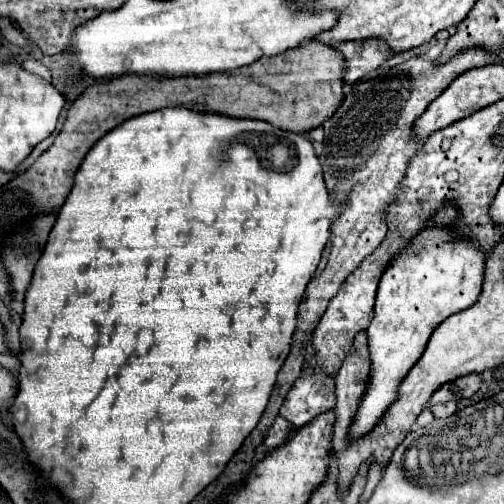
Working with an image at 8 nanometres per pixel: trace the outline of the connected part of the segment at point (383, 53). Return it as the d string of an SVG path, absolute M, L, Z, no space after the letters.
M365 38L365 40L351 40L341 42L335 46L347 60L347 70L343 80L345 82L357 82L365 74L377 70L385 60L389 60L395 52L387 46L383 38Z

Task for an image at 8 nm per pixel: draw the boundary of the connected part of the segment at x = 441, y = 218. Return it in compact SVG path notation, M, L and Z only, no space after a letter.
M455 206L437 210L433 226L429 226L421 238L413 238L413 246L409 246L409 250L401 250L401 254L393 258L393 266L385 270L379 282L375 316L367 328L371 370L367 390L361 396L357 414L349 426L349 442L357 442L367 436L377 422L381 422L387 408L399 396L399 384L421 358L433 330L451 314L469 308L481 294L485 254L481 254L473 242L453 238L447 226L455 218Z

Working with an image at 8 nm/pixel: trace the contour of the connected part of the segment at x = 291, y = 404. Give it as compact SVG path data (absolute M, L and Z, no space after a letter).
M325 372L299 376L287 392L279 414L295 428L305 426L319 414L333 410L335 380Z

